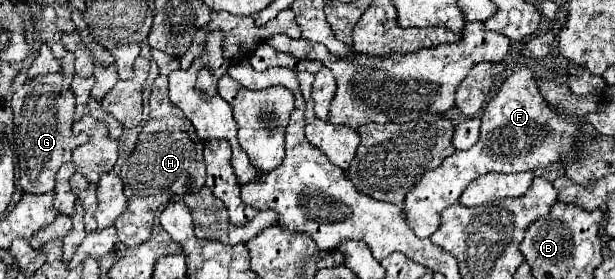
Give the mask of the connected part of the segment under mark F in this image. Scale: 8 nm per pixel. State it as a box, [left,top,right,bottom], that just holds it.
[404,63,582,237]

